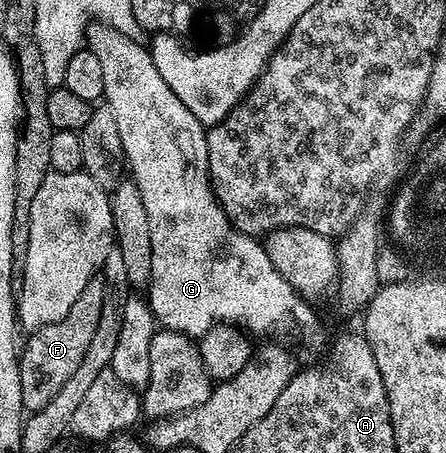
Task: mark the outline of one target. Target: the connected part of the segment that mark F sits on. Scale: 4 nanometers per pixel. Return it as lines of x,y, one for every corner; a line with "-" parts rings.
96,277
81,289
81,297
73,301
69,313
53,325
38,327
26,336
27,344
19,351
19,376
21,377
21,397
28,412
40,411
61,389
65,381
76,372
81,359
92,340
94,330
101,318
101,305
104,296
102,278

